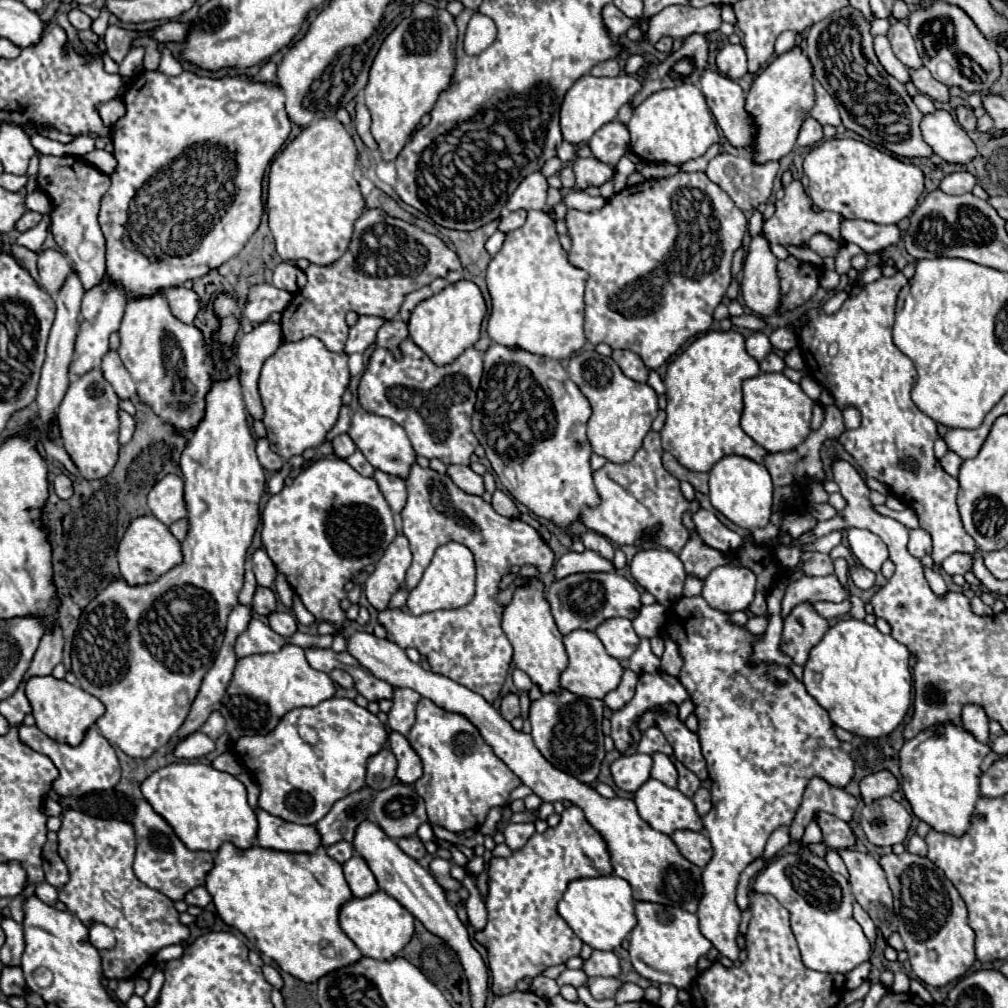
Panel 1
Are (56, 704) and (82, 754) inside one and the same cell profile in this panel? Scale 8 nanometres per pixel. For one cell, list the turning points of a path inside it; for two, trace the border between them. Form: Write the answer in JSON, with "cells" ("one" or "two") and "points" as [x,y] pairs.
{"cells":"two","points":[[36,726],[53,741],[77,747],[77,745],[81,745],[83,742],[87,729],[96,725]]}

